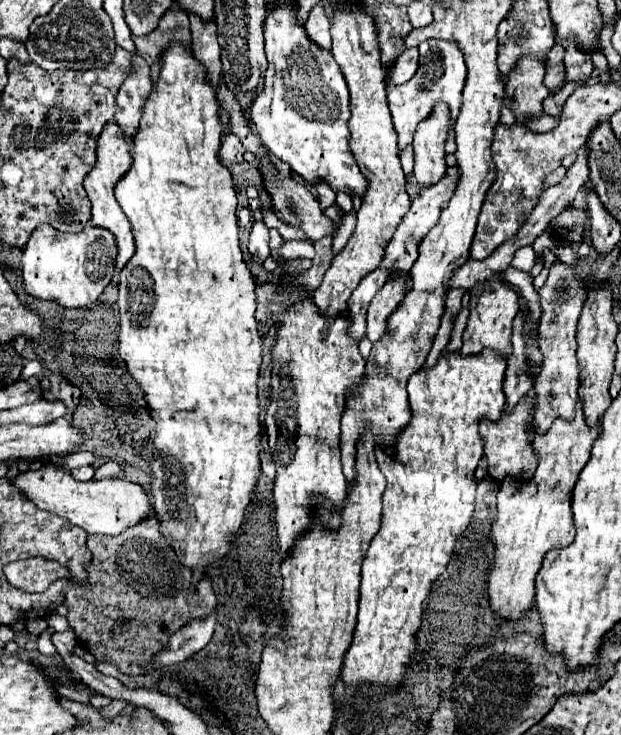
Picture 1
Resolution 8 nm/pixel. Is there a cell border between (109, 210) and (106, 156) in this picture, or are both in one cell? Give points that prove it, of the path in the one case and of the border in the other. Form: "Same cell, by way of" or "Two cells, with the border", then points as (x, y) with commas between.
Same cell, by way of (99, 188)

